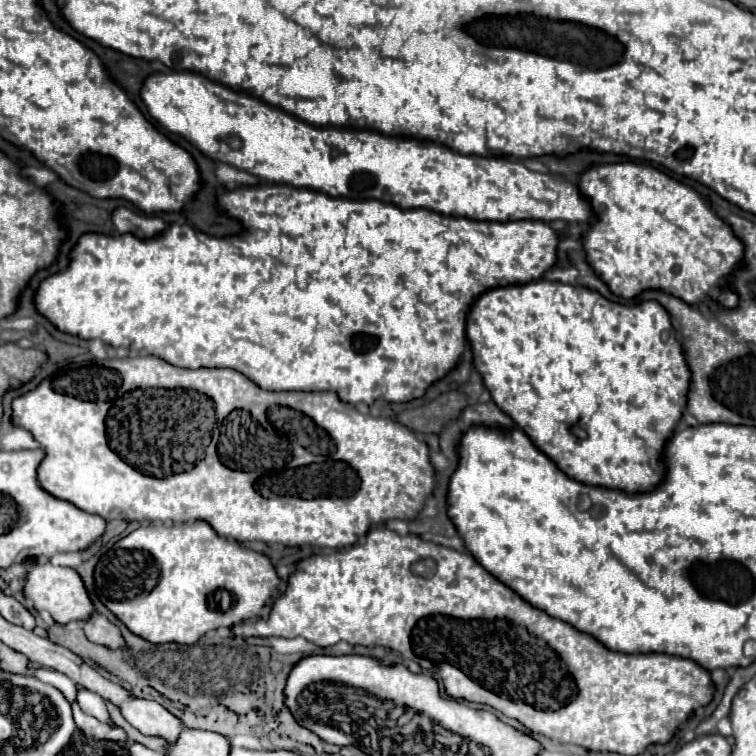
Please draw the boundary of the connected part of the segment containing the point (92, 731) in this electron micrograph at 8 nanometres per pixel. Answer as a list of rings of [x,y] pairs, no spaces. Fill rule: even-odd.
[[[78,703],[71,705],[74,721],[86,738],[106,739],[115,742],[129,740],[127,734],[119,727],[103,724],[95,717],[85,714]]]

